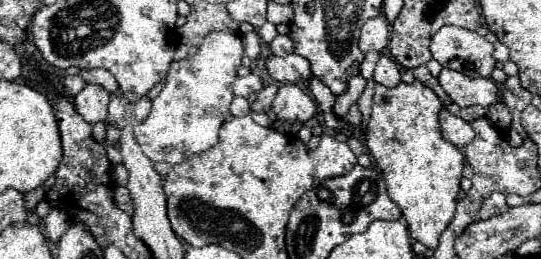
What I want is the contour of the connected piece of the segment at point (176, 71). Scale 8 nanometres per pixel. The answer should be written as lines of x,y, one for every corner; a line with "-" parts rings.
213,31
205,35
195,55
171,65
165,89
155,97
149,117
133,125
133,137
147,159
175,165
219,143
219,127
229,113
233,81
241,59
241,35
235,31

